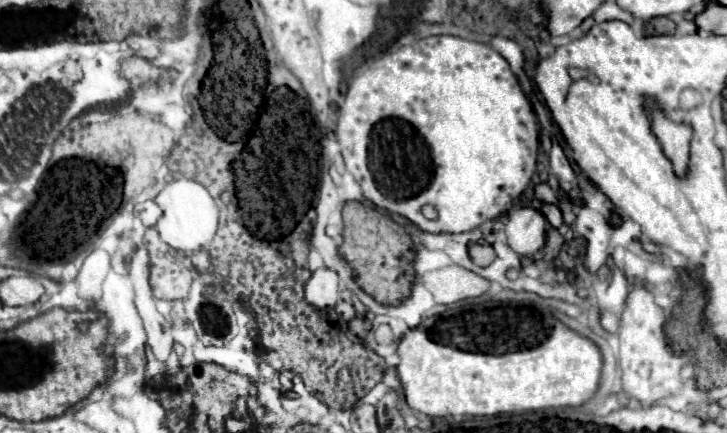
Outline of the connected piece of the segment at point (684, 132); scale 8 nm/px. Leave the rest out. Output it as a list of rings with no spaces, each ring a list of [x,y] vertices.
[[[648,106],[648,110],[652,118],[652,130],[660,140],[664,154],[668,154],[668,160],[674,164],[676,174],[686,174],[692,130],[684,124],[668,122],[666,114],[658,106]]]

